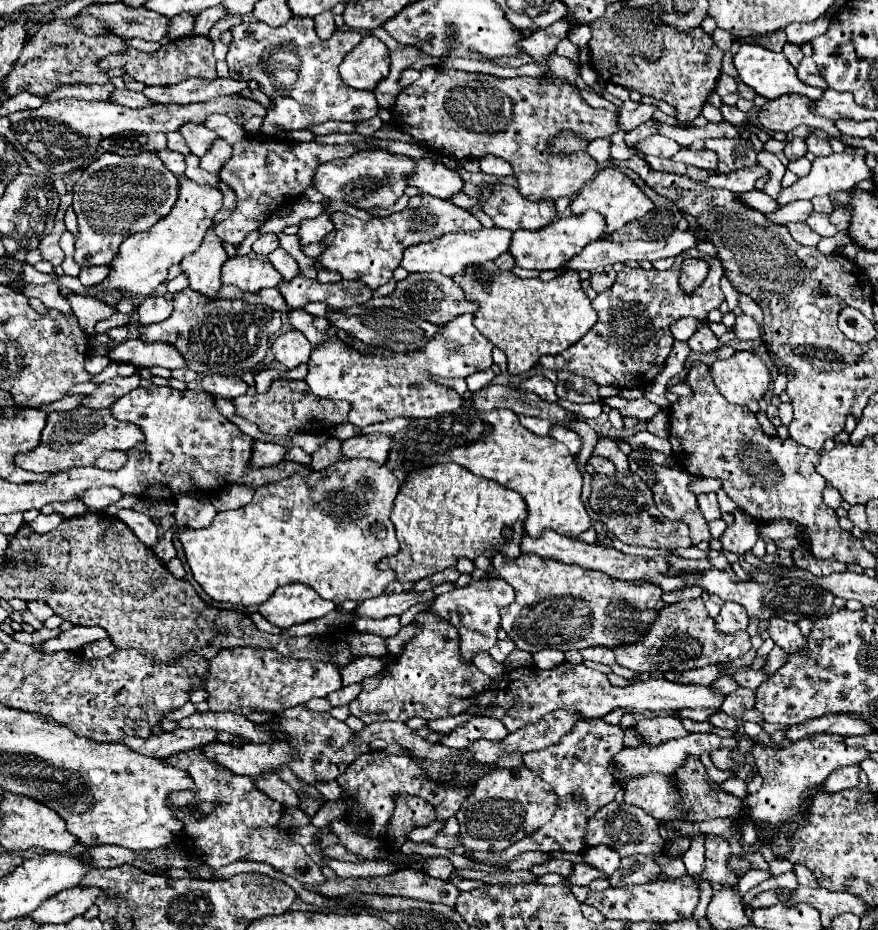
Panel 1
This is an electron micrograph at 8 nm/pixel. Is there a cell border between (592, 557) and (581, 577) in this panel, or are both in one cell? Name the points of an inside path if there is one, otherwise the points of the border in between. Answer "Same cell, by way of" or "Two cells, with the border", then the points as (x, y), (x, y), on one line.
Two cells, with the border (533, 553), (547, 559), (559, 560), (566, 564), (577, 564), (581, 565), (582, 568), (605, 572), (608, 576), (620, 580), (642, 580)

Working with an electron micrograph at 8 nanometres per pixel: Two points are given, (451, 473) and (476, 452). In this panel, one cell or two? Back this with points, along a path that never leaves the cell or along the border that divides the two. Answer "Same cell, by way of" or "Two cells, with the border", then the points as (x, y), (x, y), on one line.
Two cells, with the border (407, 475), (414, 473), (414, 470), (427, 468), (434, 464), (455, 462), (476, 476), (487, 478), (504, 488), (515, 491)

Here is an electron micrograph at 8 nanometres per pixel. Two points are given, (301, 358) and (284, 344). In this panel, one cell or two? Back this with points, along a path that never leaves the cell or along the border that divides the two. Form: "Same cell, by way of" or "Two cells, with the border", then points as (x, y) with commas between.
Same cell, by way of (291, 350)

